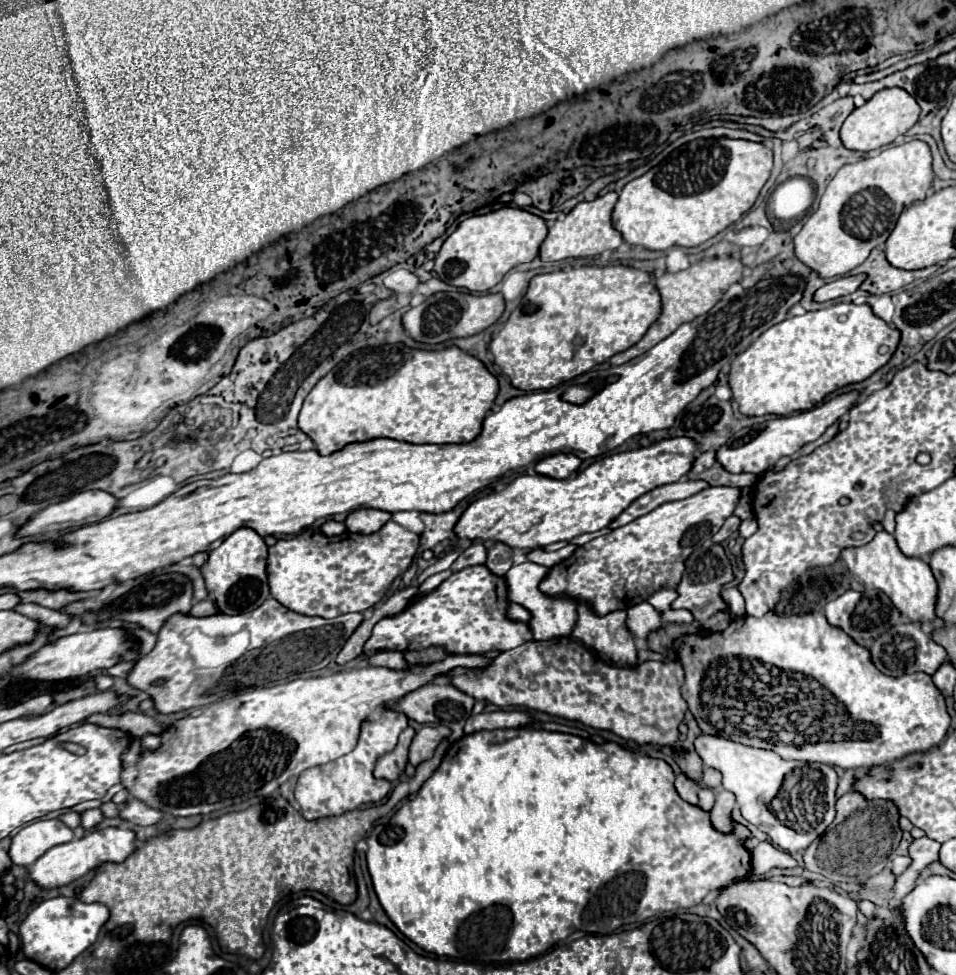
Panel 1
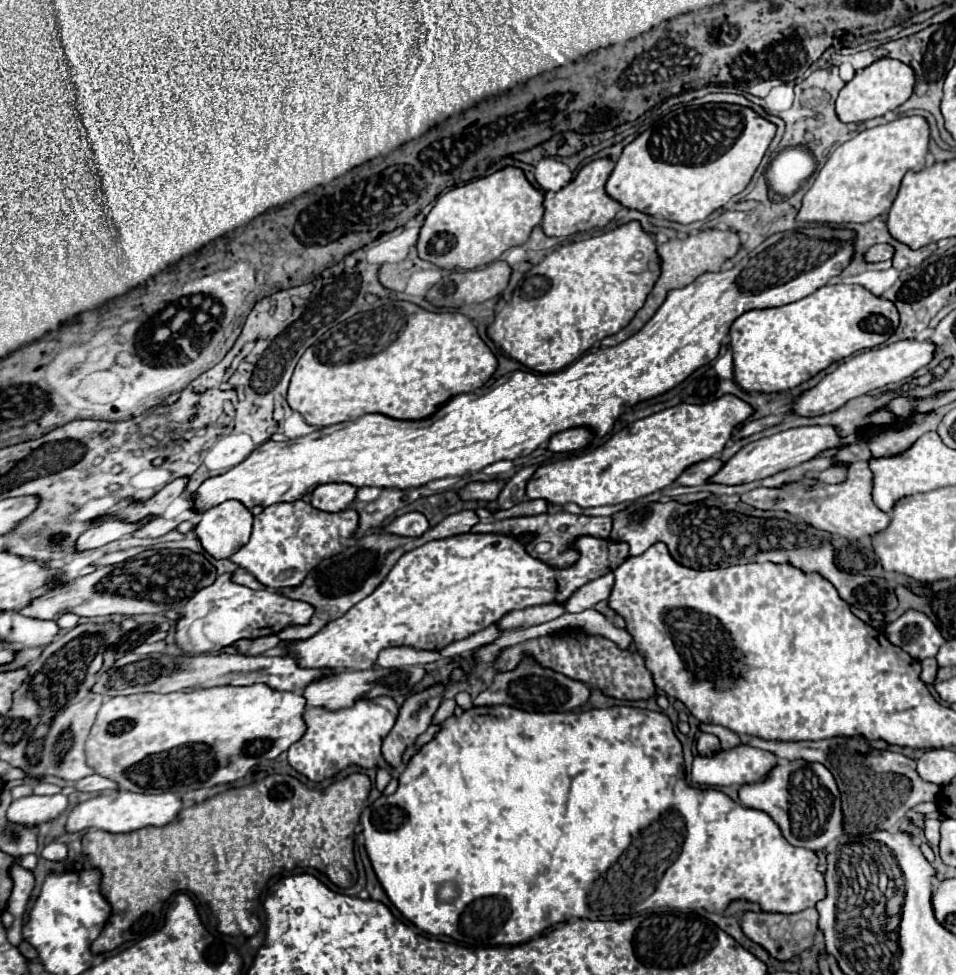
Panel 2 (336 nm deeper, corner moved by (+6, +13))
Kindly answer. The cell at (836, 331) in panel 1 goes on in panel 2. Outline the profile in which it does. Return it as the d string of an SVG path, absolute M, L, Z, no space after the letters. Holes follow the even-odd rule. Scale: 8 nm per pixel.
M825 285L815 293L803 297L801 301L775 307L775 309L755 309L743 313L731 325L731 351L733 351L733 369L735 369L735 383L745 391L759 391L759 393L777 393L787 391L803 381L811 379L819 371L827 369L831 363L841 361L855 351L873 349L883 345L899 325L899 313L895 305L887 299L875 297L861 285Z

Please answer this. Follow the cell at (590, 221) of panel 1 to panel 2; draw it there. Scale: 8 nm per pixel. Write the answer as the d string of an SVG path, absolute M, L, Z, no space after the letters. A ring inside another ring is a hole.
M611 159L591 161L577 173L577 177L569 185L565 185L561 191L557 191L553 195L547 195L547 199L543 203L545 215L541 221L541 227L547 237L569 237L569 235L575 235L581 231L601 229L615 217L615 213L621 209L621 205L605 193L605 183L607 183L613 167L615 167L615 163Z

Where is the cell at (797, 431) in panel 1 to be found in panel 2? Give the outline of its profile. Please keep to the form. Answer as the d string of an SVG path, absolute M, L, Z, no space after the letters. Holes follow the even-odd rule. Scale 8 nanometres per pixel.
M897 341L887 347L869 349L859 355L853 355L853 357L845 359L845 363L841 363L833 373L825 375L815 387L803 391L793 401L791 413L797 417L819 417L819 415L837 411L851 399L868 394L883 385L903 381L909 375L913 375L917 369L921 369L923 365L927 365L933 359L933 351L935 351L935 347L929 341L921 341L921 343L919 341Z

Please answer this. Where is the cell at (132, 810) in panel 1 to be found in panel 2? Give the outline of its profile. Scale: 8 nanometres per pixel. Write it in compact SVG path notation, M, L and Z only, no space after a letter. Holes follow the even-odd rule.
M89 775L81 781L75 783L77 791L87 791L87 793L105 793L105 791L113 791L117 789L117 783L113 783L111 779L105 779L101 775Z

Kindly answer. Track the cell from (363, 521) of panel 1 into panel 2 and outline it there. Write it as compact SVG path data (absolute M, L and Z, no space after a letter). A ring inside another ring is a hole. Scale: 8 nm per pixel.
M327 483L327 485L317 487L317 491L313 491L311 505L315 509L335 513L335 511L349 509L351 503L355 501L355 497L357 497L357 487L345 485L345 483L341 483L341 485L339 483Z

